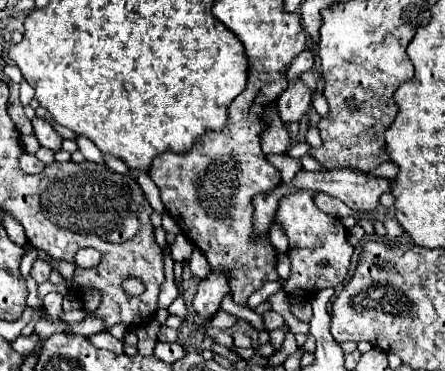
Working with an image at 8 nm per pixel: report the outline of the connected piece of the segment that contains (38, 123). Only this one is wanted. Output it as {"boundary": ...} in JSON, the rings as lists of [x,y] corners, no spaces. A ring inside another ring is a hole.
{"boundary":[[[34,117],[34,119],[32,119],[32,125],[34,125],[34,131],[36,131],[36,139],[40,141],[42,147],[48,147],[48,149],[52,149],[52,151],[58,151],[58,149],[60,149],[62,137],[52,129],[52,125],[50,125],[46,119]]]}

